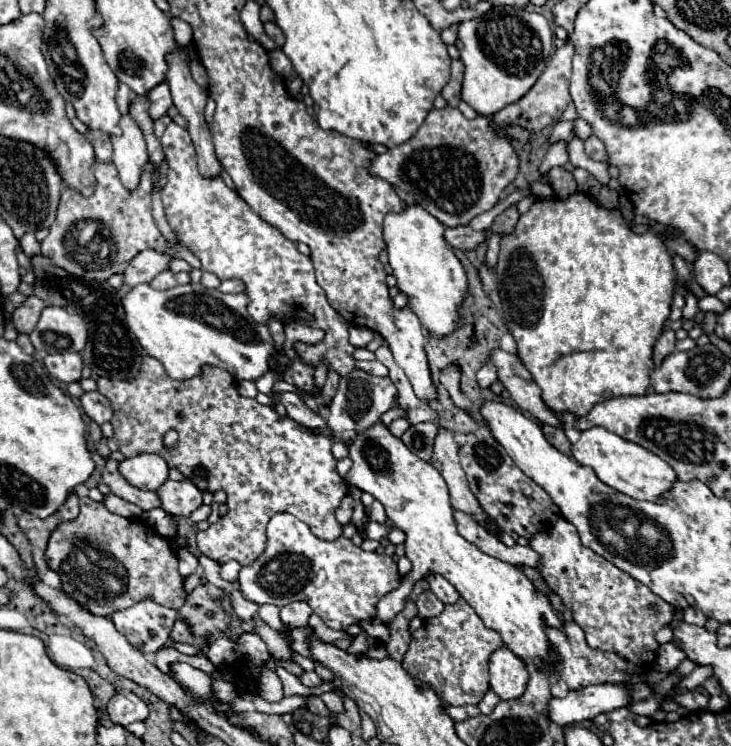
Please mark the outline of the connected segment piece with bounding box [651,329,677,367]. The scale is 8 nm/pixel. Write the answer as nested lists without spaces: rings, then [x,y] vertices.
[[[665,329],[665,331],[659,335],[659,339],[657,339],[655,345],[653,345],[653,355],[651,355],[655,367],[661,365],[661,361],[663,361],[671,351],[675,351],[675,341],[677,341],[677,339],[675,339],[675,333],[673,333],[671,329]]]

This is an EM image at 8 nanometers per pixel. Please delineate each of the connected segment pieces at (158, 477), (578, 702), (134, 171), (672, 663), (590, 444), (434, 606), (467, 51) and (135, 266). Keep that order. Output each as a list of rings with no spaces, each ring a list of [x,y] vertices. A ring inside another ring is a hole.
[[[139,453],[137,457],[127,457],[119,463],[121,475],[135,487],[157,491],[165,481],[169,467],[165,459],[157,457],[155,453]]]
[[[601,683],[587,685],[577,691],[569,691],[567,697],[551,697],[547,703],[549,721],[567,727],[581,721],[591,721],[597,713],[617,709],[621,705],[629,705],[631,695],[623,685]]]
[[[129,115],[121,117],[121,135],[111,137],[111,143],[113,165],[119,171],[119,179],[129,191],[133,191],[141,181],[141,173],[149,157],[145,139],[141,137],[141,129],[133,125],[133,119]]]
[[[669,641],[669,643],[661,645],[661,649],[659,649],[659,653],[657,653],[657,669],[669,673],[669,671],[673,671],[685,657],[687,657],[685,651],[683,651],[681,647],[677,647],[675,641]]]
[[[591,427],[587,431],[581,431],[579,441],[571,445],[571,453],[579,465],[591,467],[595,475],[609,487],[631,497],[661,497],[661,493],[665,493],[665,489],[669,489],[669,485],[673,485],[673,481],[677,479],[671,465],[667,465],[661,457],[647,451],[639,443],[627,441],[603,427]]]
[[[423,591],[415,603],[417,603],[417,609],[419,609],[419,617],[421,619],[435,617],[437,613],[443,611],[443,603],[431,591]]]
[[[491,7],[489,13],[459,23],[459,37],[457,37],[457,49],[461,53],[461,61],[465,65],[465,79],[461,89],[461,99],[469,103],[479,115],[493,115],[501,111],[503,107],[511,105],[513,101],[519,101],[537,81],[537,77],[545,69],[545,59],[551,53],[553,31],[547,23],[547,19],[541,13],[527,11],[521,7]]]
[[[151,249],[137,253],[123,271],[125,285],[133,287],[133,285],[139,285],[139,283],[151,283],[151,279],[155,275],[159,275],[161,271],[167,269],[169,259],[171,259],[169,255],[157,253],[157,251],[151,251]]]

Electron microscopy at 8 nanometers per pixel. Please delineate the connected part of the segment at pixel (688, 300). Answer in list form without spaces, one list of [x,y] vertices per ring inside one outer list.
[[[681,291],[681,293],[685,295],[683,319],[693,319],[693,317],[697,315],[697,311],[699,311],[699,307],[697,307],[697,297],[695,297],[695,295],[691,295],[691,293],[685,293],[685,291]]]

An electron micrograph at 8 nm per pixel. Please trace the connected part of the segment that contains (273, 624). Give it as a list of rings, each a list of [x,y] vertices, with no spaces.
[[[265,603],[265,605],[257,605],[259,607],[259,617],[271,627],[271,629],[275,629],[275,631],[281,631],[283,629],[283,623],[281,623],[281,619],[279,619],[279,607],[277,605],[269,605],[269,603]]]

